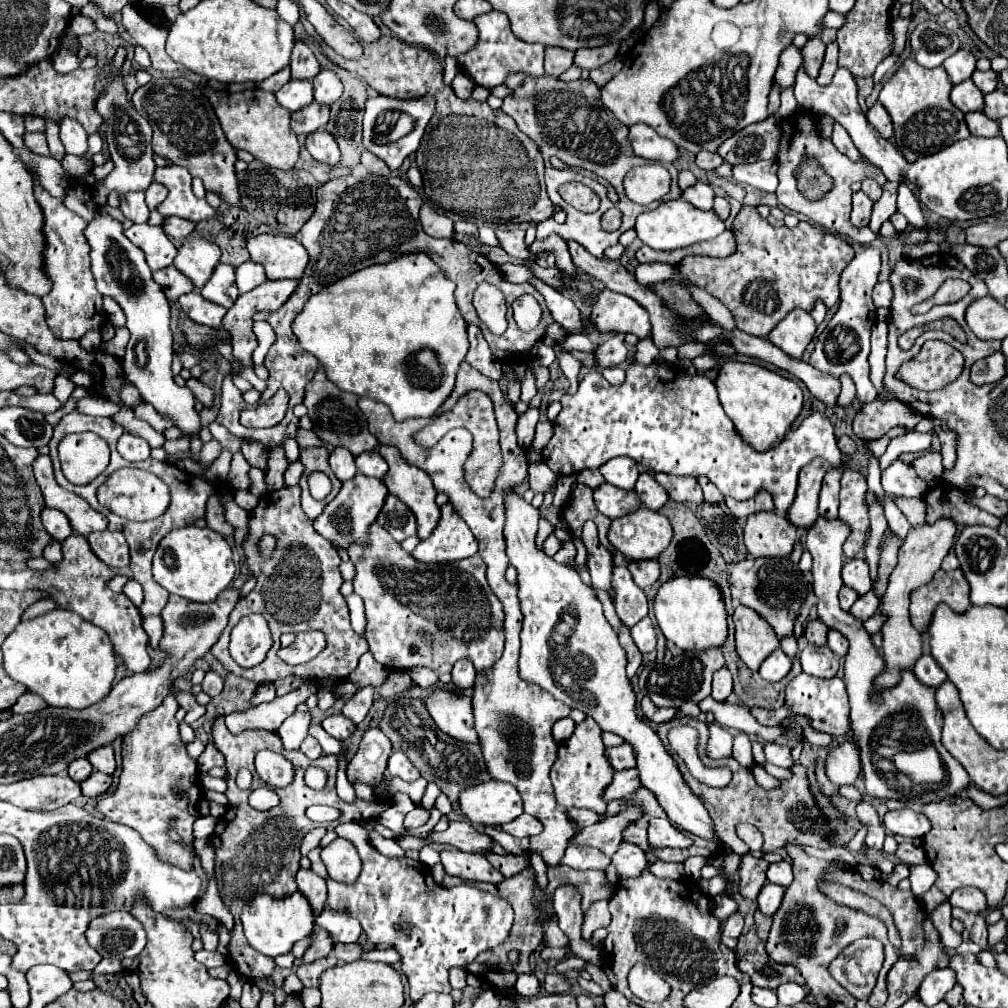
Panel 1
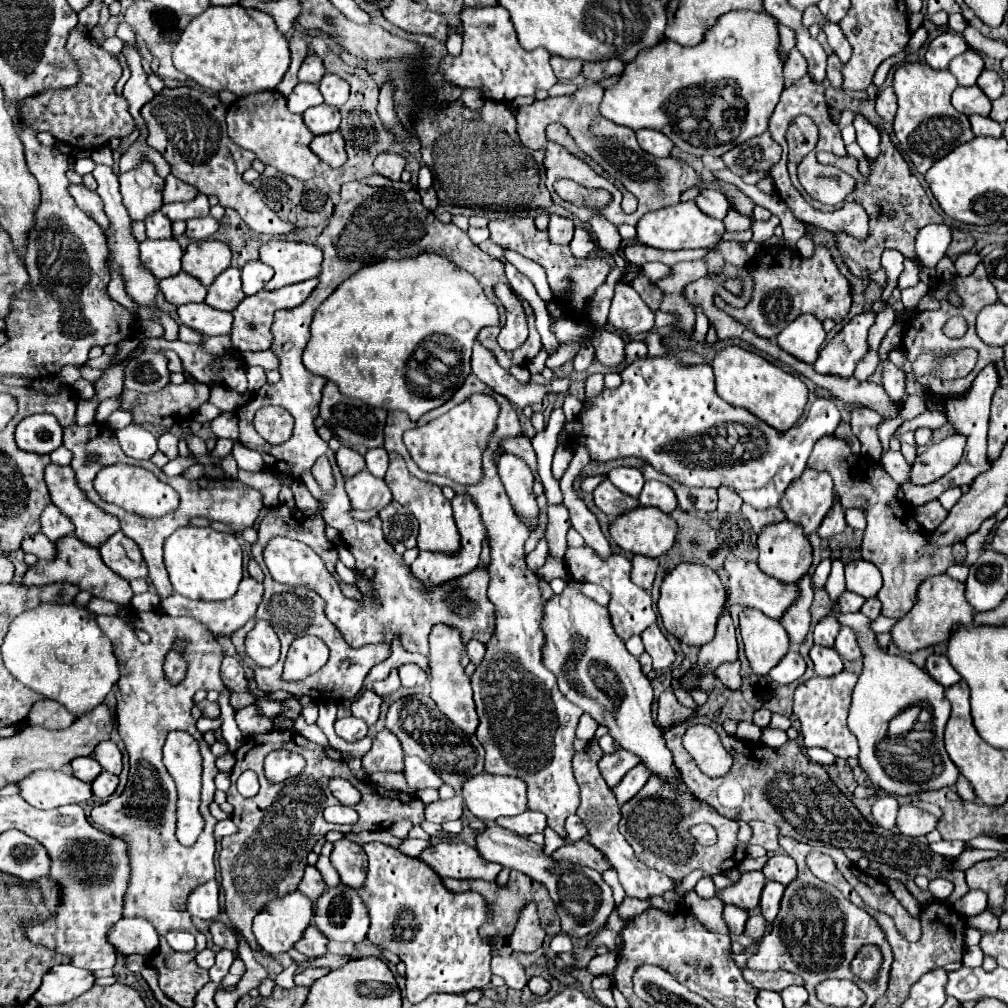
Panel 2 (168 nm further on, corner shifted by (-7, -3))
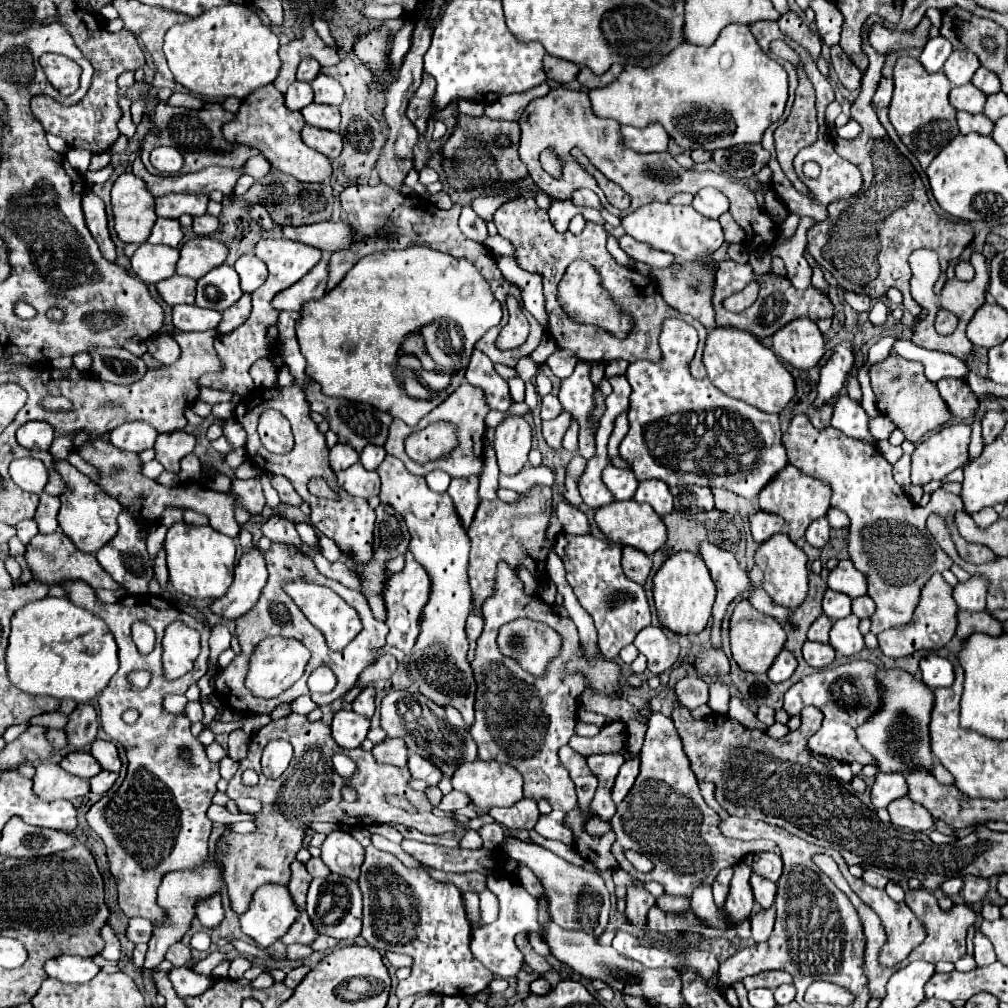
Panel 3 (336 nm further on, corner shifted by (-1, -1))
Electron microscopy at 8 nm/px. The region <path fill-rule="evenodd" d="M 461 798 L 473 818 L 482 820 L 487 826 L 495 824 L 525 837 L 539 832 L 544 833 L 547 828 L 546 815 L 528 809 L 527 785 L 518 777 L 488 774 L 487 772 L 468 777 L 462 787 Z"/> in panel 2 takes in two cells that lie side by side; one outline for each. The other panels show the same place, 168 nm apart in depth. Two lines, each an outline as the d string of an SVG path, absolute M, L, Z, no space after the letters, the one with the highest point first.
M484 772L468 777L462 787L461 798L473 818L482 820L487 826L494 824L497 818L516 816L528 809L527 785L520 778L512 775L495 775Z
M527 809L526 812L516 816L497 818L494 824L520 836L528 837L531 834L544 833L547 828L547 819L545 814Z

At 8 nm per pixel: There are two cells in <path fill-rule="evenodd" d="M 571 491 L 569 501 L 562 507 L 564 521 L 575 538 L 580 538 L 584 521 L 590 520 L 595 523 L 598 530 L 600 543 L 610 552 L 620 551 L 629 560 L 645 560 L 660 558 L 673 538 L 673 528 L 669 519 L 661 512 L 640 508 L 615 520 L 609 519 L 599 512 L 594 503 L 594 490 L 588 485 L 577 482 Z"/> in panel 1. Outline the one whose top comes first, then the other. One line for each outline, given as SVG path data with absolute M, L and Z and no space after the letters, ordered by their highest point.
M577 482L572 490L569 501L562 507L563 518L567 522L570 533L575 538L580 538L584 521L593 521L597 526L600 543L608 551L615 552L608 539L608 529L612 520L597 510L594 503L594 490L580 482Z
M640 508L612 520L608 539L629 560L660 558L673 538L669 519L661 512Z

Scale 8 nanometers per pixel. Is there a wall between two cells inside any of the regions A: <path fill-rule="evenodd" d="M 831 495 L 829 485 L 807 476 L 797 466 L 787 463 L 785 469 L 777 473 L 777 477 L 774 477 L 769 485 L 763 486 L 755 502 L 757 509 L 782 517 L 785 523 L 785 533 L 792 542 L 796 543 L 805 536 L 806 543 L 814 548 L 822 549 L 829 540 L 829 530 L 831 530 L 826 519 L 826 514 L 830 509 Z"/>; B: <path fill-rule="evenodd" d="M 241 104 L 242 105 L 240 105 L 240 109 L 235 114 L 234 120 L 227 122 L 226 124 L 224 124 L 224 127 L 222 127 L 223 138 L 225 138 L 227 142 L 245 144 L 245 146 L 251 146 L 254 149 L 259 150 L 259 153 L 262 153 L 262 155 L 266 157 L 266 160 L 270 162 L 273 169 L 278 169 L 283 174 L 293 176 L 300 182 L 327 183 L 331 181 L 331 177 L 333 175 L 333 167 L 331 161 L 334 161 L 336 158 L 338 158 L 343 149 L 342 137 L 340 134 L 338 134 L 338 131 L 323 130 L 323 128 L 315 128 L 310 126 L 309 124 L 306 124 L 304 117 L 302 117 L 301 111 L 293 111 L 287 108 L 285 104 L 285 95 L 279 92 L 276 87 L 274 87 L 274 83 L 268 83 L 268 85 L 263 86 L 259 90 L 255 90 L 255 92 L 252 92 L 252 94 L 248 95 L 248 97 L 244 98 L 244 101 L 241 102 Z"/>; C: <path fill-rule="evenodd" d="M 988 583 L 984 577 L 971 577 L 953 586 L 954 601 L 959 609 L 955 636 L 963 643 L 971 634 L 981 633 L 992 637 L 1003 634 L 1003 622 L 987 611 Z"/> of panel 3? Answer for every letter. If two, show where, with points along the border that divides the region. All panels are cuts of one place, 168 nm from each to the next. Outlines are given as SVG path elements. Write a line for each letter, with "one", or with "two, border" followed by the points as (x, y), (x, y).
A: two, border (825, 517), (815, 519), (805, 530), (805, 535)
B: two, border (305, 123), (300, 130), (301, 139), (331, 160)
C: two, border (959, 611), (973, 611), (986, 611)

